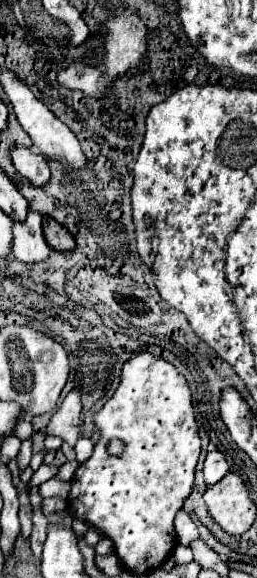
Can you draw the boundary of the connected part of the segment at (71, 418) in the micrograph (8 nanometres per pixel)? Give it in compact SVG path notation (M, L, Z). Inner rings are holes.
M70 391L64 397L60 409L52 415L52 419L46 427L46 435L48 437L60 437L70 447L74 447L78 437L80 437L80 413L82 413L80 393Z

